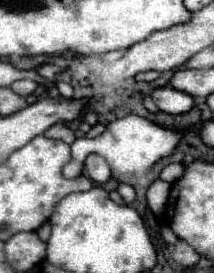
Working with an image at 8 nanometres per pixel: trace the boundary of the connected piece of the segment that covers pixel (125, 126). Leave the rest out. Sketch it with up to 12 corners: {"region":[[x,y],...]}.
{"region":[[129,114],[93,140],[77,138],[65,178],[101,154],[118,183],[169,156],[179,132]]}

